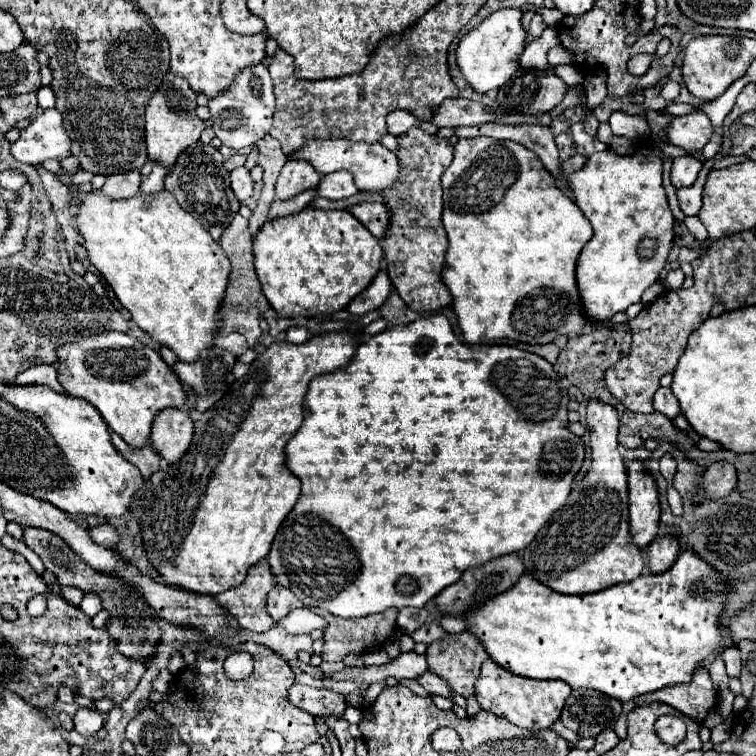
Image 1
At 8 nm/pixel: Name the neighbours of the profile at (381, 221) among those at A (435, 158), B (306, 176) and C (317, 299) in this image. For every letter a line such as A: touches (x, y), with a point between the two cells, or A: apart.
A: touches (388, 221)
B: apart
C: touches (362, 225)

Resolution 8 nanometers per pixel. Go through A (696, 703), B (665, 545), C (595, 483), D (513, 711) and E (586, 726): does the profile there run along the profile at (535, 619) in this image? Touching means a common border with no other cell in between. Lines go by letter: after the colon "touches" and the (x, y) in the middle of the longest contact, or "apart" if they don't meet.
A: touches (672, 685)
B: touches (665, 570)
C: touches (579, 594)
D: touches (527, 676)
E: touches (599, 691)

